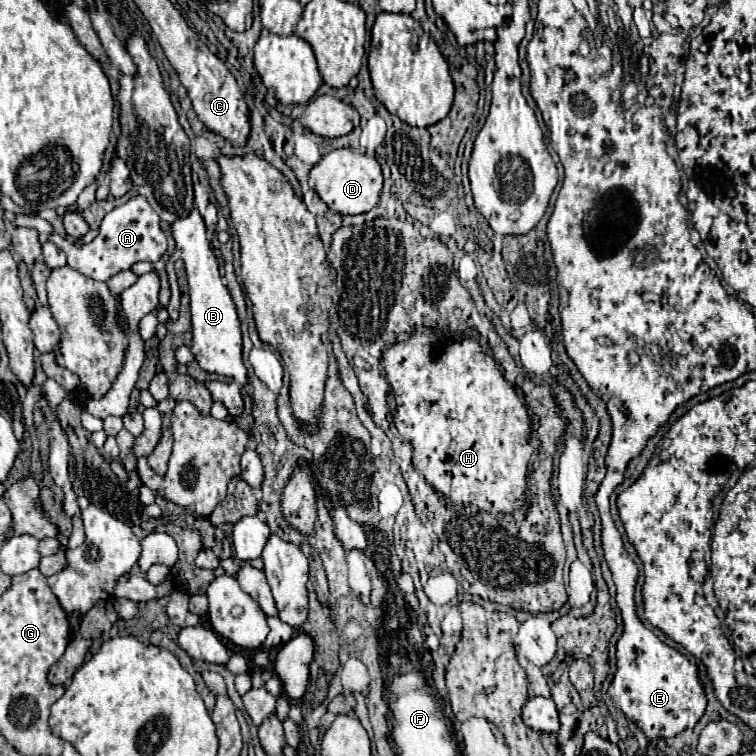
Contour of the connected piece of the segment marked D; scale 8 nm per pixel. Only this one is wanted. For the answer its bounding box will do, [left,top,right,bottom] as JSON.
[309,149,383,215]

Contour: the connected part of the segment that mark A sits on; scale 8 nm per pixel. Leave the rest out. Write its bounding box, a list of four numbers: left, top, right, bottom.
[49,195,167,283]

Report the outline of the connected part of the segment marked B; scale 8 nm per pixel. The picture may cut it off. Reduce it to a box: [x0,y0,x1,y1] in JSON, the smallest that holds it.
[166,207,247,417]

